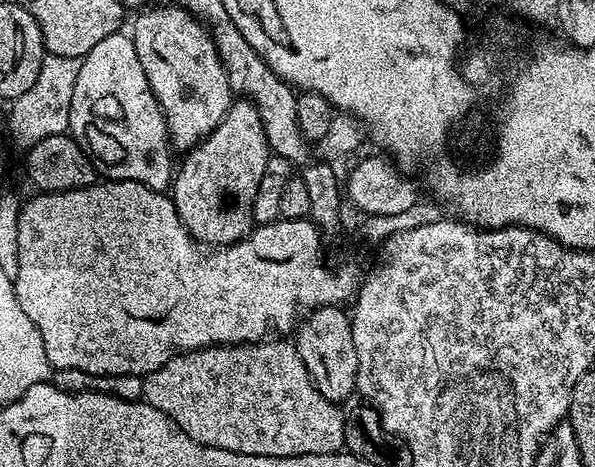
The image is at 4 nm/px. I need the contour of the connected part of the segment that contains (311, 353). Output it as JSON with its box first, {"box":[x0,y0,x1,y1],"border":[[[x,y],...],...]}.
{"box":[294,306,358,402],"border":[[[340,306],[313,308],[299,321],[294,332],[296,353],[306,366],[308,377],[318,390],[318,394],[333,402],[344,402],[351,392],[357,391],[358,350],[354,350],[352,321],[349,313],[343,312],[344,310]]]}

